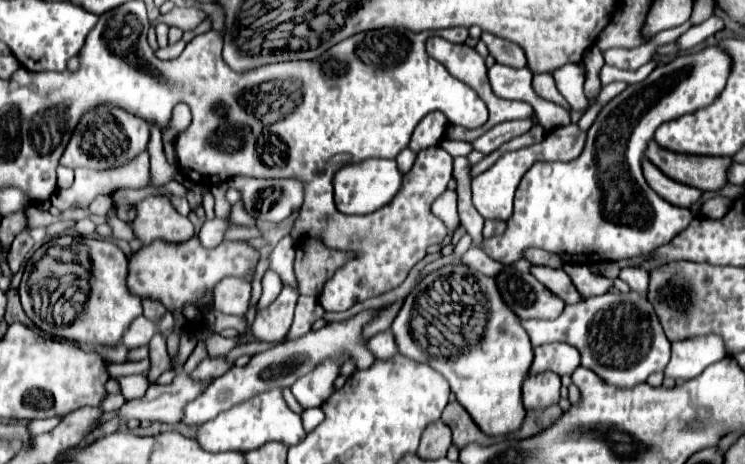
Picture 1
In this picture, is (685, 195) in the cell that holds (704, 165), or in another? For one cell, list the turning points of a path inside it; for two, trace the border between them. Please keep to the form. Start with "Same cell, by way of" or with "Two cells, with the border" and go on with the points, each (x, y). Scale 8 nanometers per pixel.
Two cells, with the border (645, 157), (653, 162), (669, 178), (681, 182), (681, 184), (698, 188), (703, 192)

